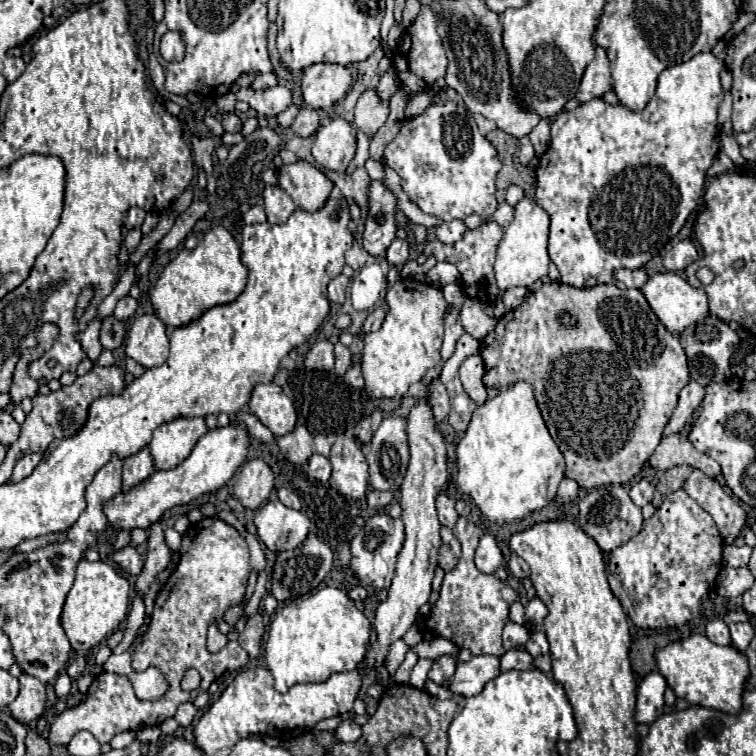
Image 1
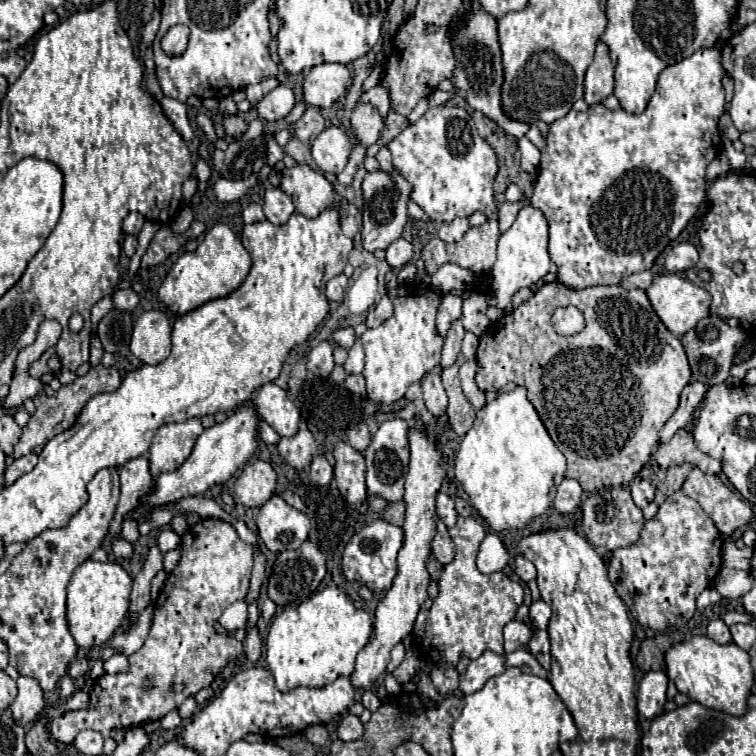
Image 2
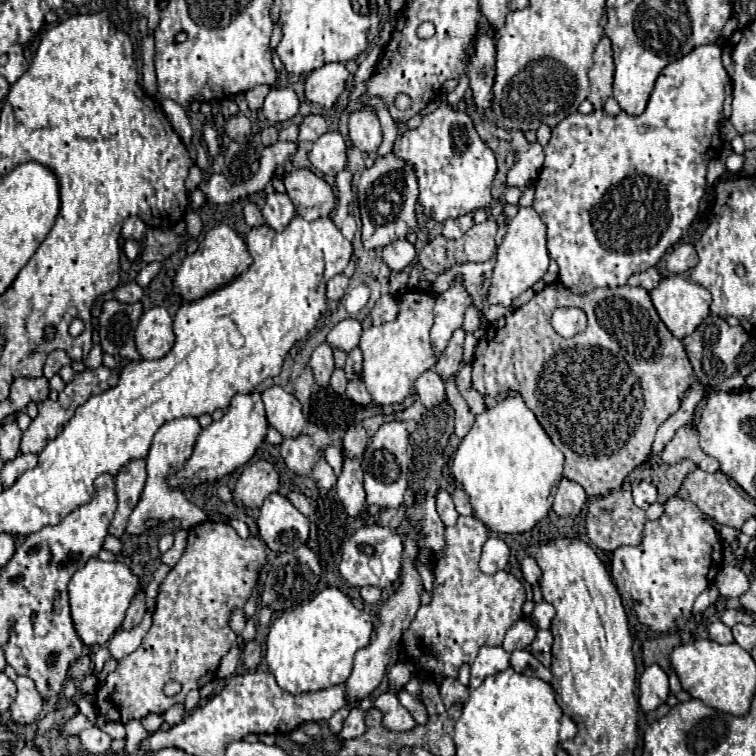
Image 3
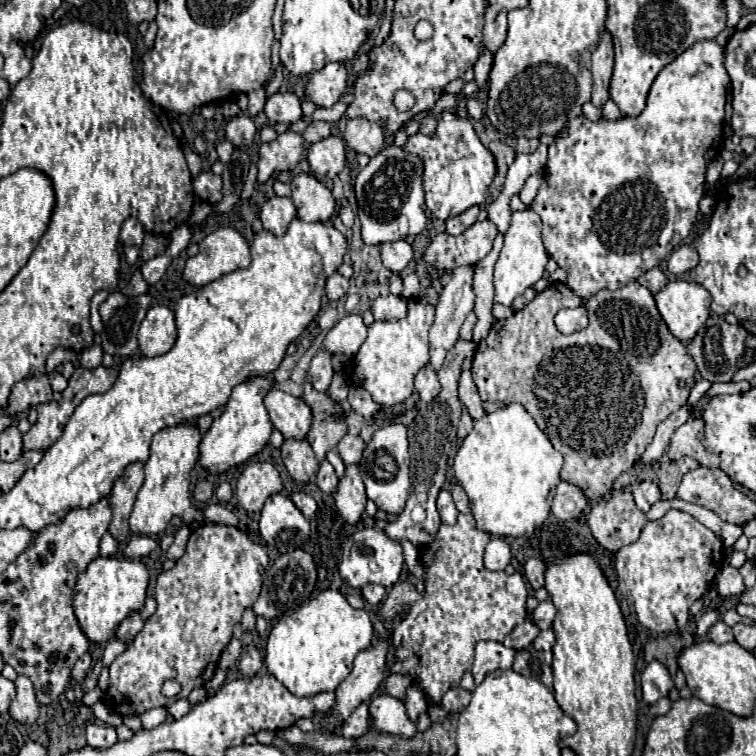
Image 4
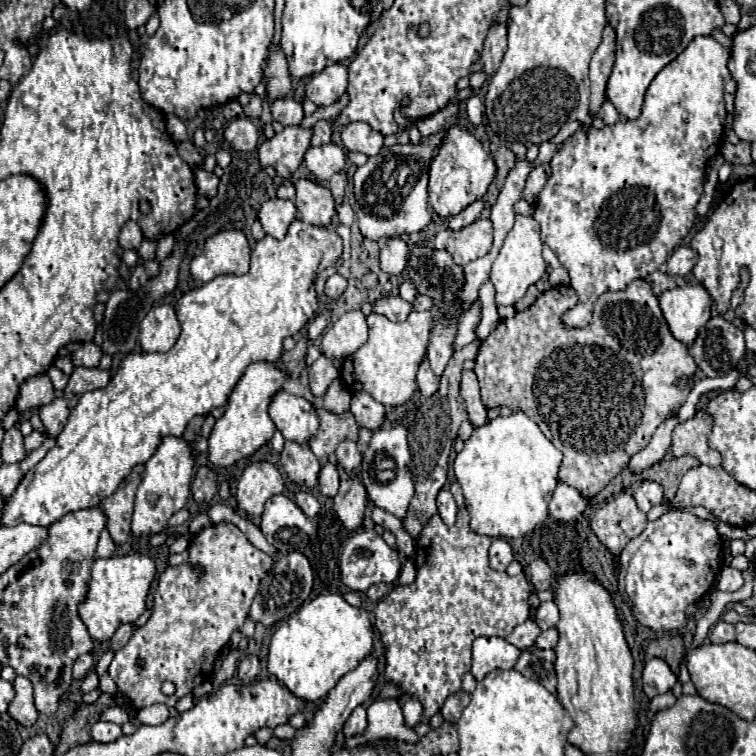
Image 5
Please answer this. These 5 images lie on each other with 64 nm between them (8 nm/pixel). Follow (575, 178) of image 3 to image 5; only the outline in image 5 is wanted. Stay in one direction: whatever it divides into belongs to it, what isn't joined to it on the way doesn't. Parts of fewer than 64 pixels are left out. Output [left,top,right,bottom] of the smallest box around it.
[534,36,730,328]

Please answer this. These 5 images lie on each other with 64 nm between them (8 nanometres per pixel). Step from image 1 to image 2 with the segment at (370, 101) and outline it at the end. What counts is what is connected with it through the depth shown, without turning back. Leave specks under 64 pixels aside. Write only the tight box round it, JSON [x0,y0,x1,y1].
[350,104,384,148]

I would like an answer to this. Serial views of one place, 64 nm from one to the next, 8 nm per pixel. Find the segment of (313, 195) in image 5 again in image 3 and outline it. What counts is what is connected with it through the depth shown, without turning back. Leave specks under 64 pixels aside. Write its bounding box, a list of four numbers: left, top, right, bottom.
[284,168,336,220]

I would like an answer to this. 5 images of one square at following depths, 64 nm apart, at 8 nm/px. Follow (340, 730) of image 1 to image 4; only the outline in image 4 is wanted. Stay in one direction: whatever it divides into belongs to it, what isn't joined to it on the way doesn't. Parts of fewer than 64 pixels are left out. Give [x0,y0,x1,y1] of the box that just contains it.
[342,703,369,738]

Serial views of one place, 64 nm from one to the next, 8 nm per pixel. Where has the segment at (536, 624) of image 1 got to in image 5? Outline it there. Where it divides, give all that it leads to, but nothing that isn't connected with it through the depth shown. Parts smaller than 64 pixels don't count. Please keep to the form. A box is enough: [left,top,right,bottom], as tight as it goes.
[536,602,558,630]

